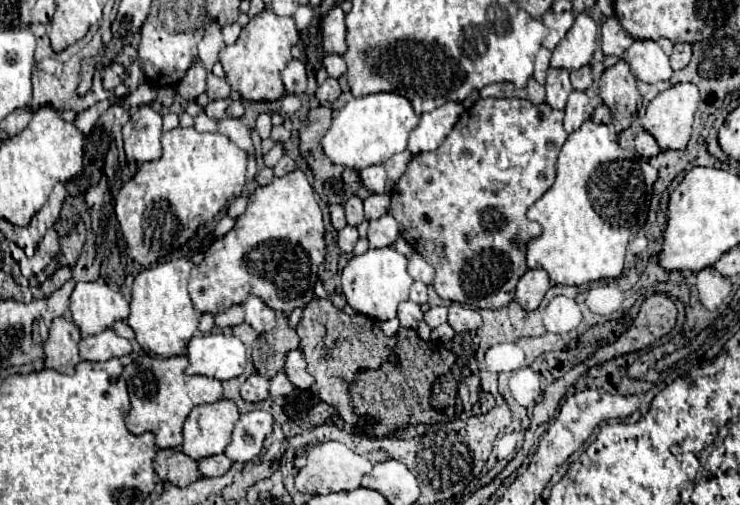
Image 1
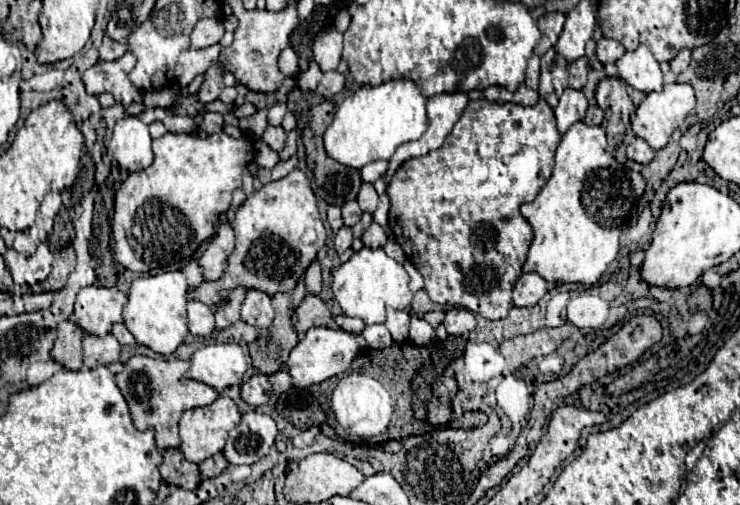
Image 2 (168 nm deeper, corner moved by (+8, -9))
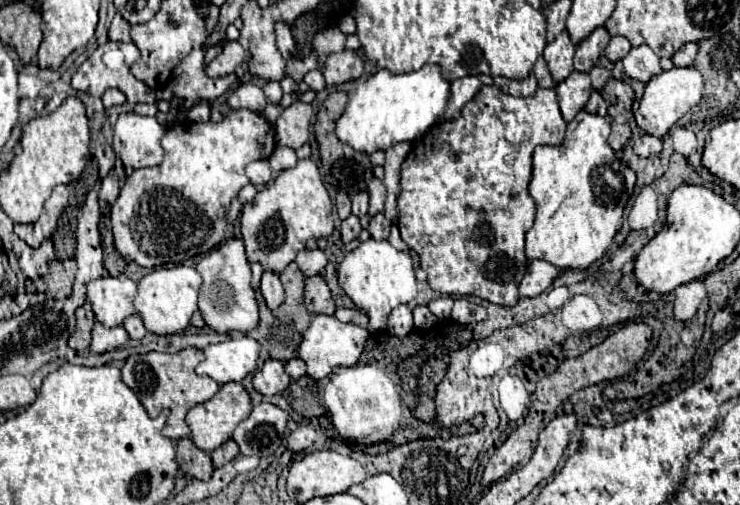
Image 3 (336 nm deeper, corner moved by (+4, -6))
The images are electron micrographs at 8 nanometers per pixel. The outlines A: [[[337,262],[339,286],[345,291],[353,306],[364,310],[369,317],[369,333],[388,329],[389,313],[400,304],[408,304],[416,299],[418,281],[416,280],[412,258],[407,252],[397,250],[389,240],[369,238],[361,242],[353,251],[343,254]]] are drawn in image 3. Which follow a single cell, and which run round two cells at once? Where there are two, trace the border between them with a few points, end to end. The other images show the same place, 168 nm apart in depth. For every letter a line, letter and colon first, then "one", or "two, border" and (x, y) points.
A: one

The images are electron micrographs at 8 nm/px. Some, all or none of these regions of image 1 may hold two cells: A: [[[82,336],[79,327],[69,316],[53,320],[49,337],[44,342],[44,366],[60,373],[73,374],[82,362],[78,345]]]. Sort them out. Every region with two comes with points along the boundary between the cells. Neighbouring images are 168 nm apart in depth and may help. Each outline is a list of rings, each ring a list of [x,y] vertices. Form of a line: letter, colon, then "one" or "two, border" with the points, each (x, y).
A: one

